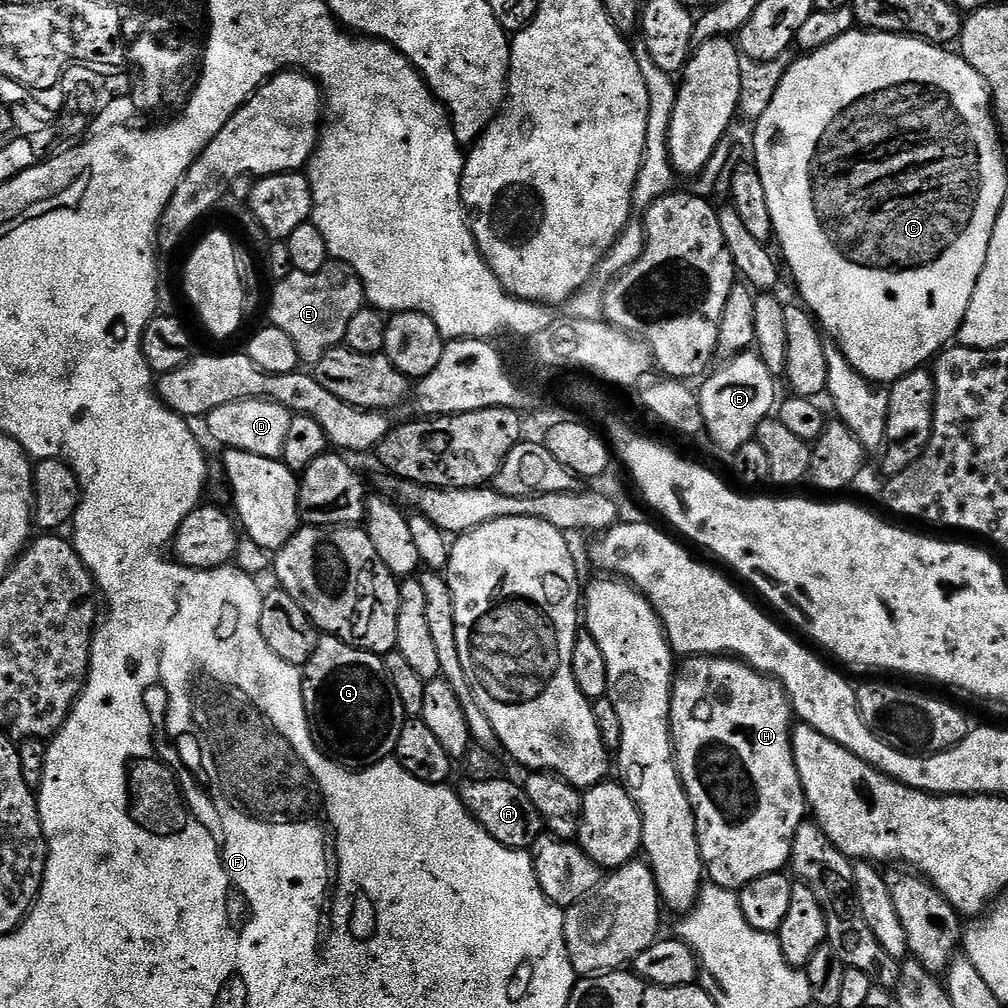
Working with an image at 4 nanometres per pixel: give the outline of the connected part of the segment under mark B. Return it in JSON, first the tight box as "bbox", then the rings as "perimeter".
{"bbox":[698,350,778,454],"perimeter":[[[752,350],[719,366],[721,368],[717,367],[703,381],[705,384],[698,388],[698,399],[706,436],[709,436],[725,454],[731,454],[738,450],[738,446],[746,446],[746,442],[755,440],[758,426],[773,415],[778,404],[778,380],[768,369],[766,362],[762,362],[762,358]]]}

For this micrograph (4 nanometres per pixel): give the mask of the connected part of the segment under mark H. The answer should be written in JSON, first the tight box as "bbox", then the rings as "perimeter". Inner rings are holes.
{"bbox":[670,655,809,890],"perimeter":[[[731,655],[690,656],[681,664],[672,682],[670,710],[676,769],[692,804],[707,879],[720,888],[739,890],[762,874],[789,867],[796,831],[809,811],[794,762],[792,704],[780,681]]]}

